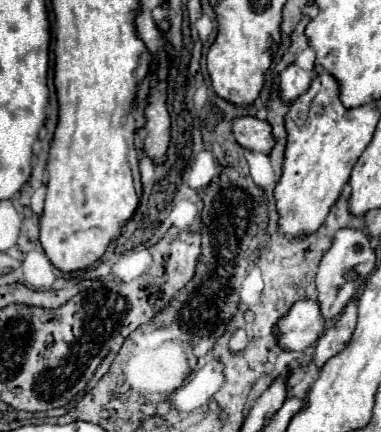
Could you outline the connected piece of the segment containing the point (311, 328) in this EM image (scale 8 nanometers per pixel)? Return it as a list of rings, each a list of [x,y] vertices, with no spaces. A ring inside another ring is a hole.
[[[299,300],[275,322],[273,334],[281,350],[305,352],[309,344],[317,344],[325,328],[327,324],[321,320],[321,312],[317,312],[317,302]]]

